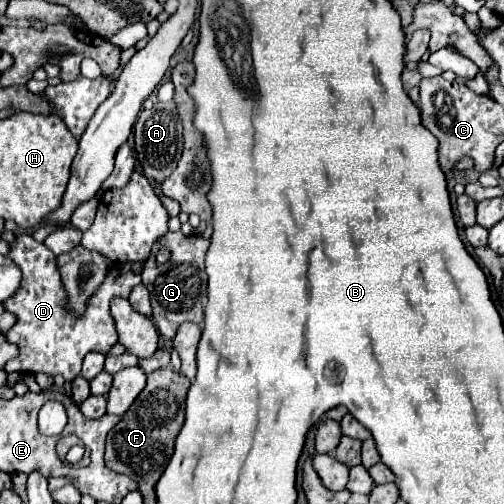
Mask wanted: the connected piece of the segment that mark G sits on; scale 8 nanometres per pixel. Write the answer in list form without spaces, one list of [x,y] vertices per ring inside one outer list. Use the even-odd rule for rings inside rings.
[[[167,231],[155,243],[155,247],[173,249],[173,257],[165,265],[157,265],[155,251],[153,251],[143,267],[141,277],[143,277],[143,285],[151,293],[153,321],[157,323],[159,333],[165,339],[173,339],[183,321],[191,321],[191,323],[203,321],[203,297],[207,293],[207,275],[205,275],[203,261],[205,261],[205,253],[209,249],[209,241],[199,237],[199,235],[185,237],[181,231],[175,231],[175,233]]]

